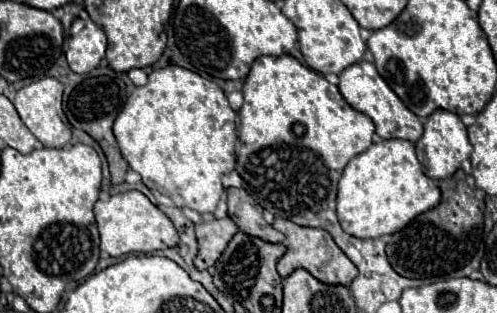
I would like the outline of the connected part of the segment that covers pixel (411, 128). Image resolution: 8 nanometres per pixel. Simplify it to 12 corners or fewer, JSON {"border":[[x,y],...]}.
{"border":[[357,62],[339,92],[385,140],[417,142],[421,120],[379,76]]}

